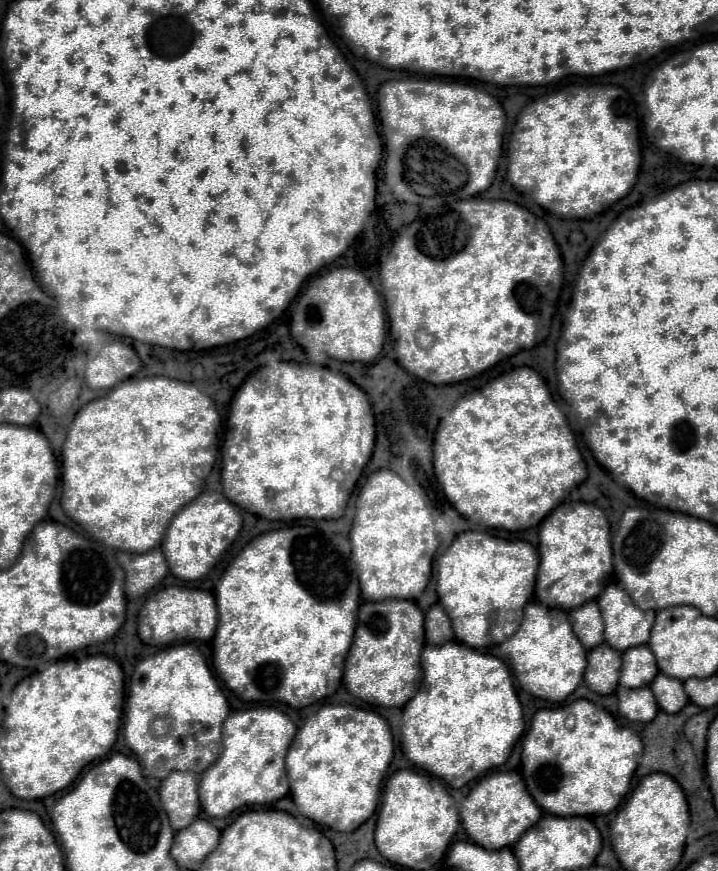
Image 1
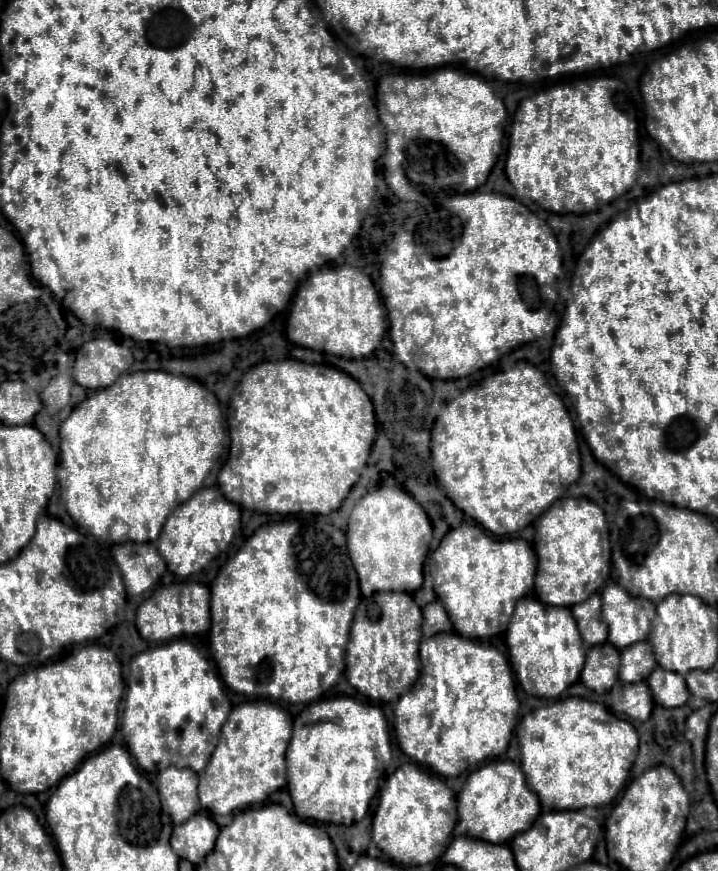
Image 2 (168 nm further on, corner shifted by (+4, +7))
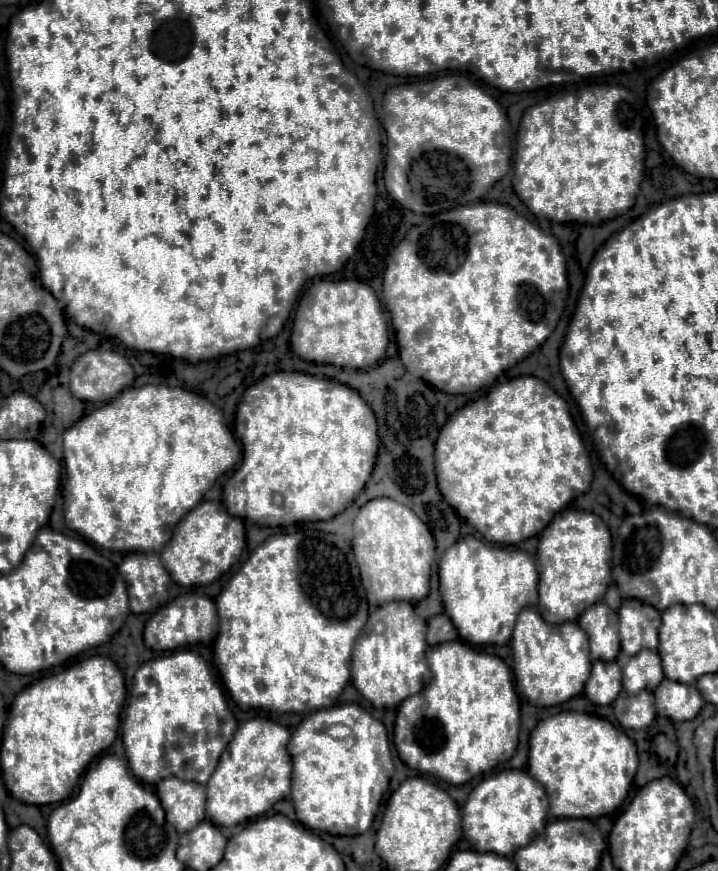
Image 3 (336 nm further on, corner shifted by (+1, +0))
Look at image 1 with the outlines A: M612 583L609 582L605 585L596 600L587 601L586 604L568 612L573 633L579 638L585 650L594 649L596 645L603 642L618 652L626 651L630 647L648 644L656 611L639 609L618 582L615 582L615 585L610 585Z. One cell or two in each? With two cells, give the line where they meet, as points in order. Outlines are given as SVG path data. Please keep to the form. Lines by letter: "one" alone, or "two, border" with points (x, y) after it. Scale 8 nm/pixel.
A: two, border (596, 600), (603, 623), (604, 641)

